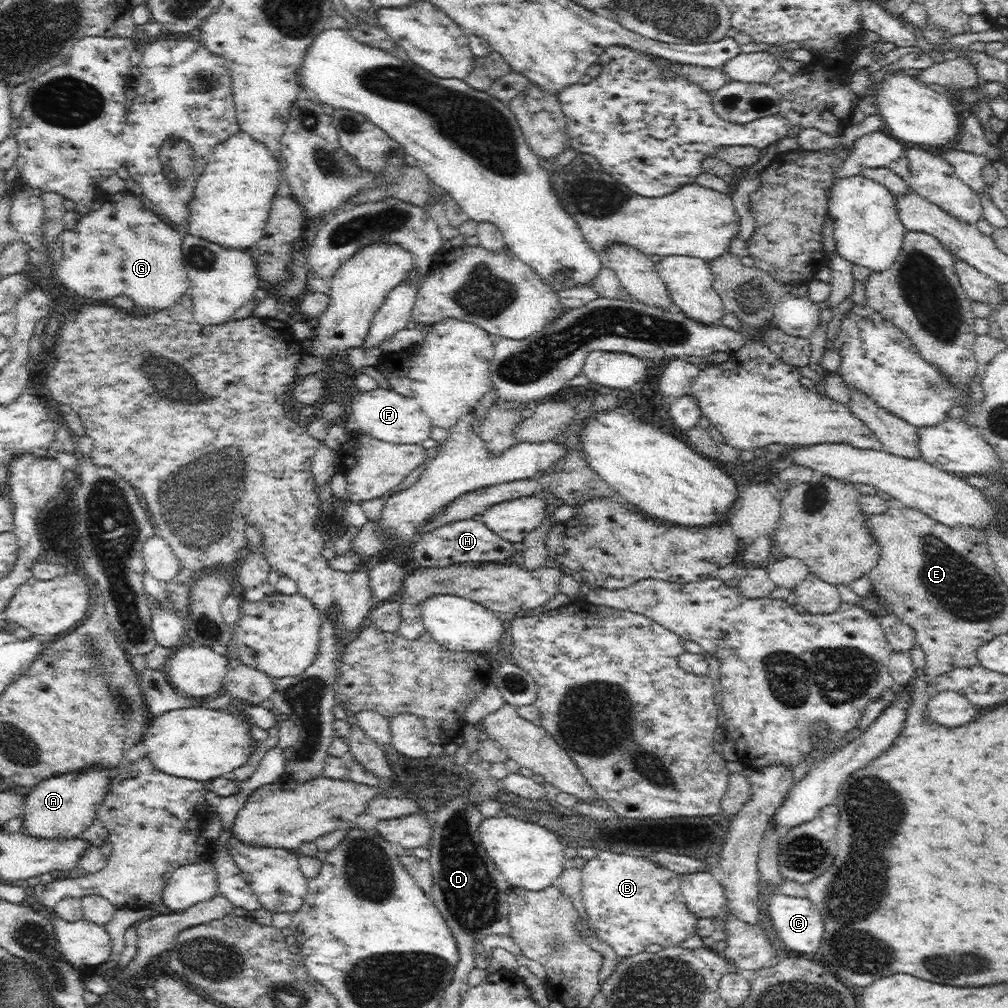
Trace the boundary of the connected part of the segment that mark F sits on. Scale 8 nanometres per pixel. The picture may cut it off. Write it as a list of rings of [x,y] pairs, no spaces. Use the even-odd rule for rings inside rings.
[[[375,388],[359,391],[353,398],[352,414],[361,433],[368,434],[380,441],[396,444],[421,444],[431,437],[433,427],[430,417],[422,410],[414,398],[398,394],[391,388]]]

